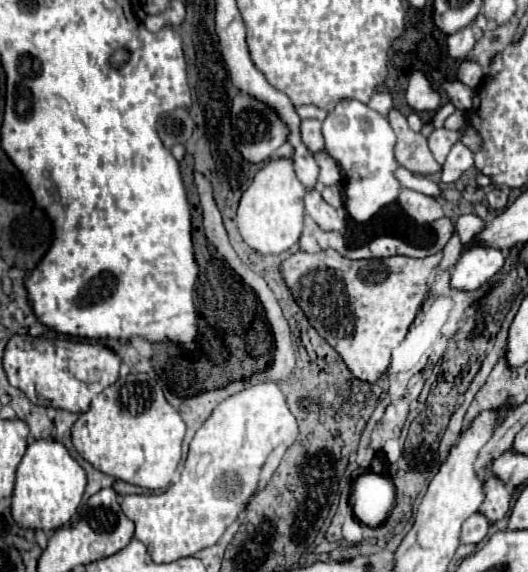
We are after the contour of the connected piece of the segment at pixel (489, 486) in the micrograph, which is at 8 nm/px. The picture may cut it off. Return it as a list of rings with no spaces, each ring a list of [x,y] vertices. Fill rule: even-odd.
[[[490,476],[484,484],[484,492],[486,492],[486,500],[480,506],[480,512],[484,512],[490,522],[504,518],[510,508],[510,498],[512,498],[506,482],[498,476]]]

